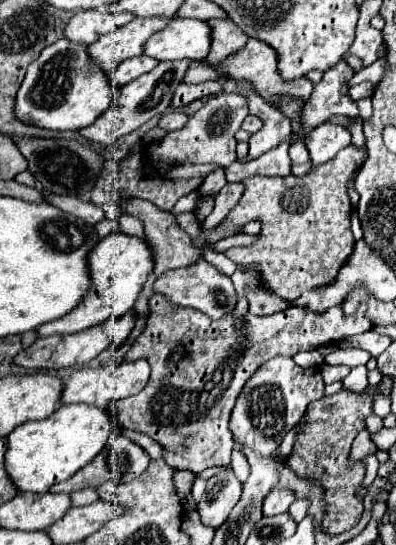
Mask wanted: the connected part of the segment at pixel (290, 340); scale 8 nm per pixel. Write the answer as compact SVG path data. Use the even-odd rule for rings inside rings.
M152 295L146 327L124 355L124 361L132 361L132 357L148 359L152 375L138 395L114 403L116 419L126 429L140 431L160 443L164 447L162 459L174 469L200 473L214 465L230 465L234 443L232 433L228 433L228 417L240 387L264 361L276 355L292 357L298 351L310 351L322 343L340 341L370 329L372 321L348 317L340 305L320 315L296 307L270 317L248 313L242 325L234 325L232 313L214 321L200 311L176 309L164 297Z

